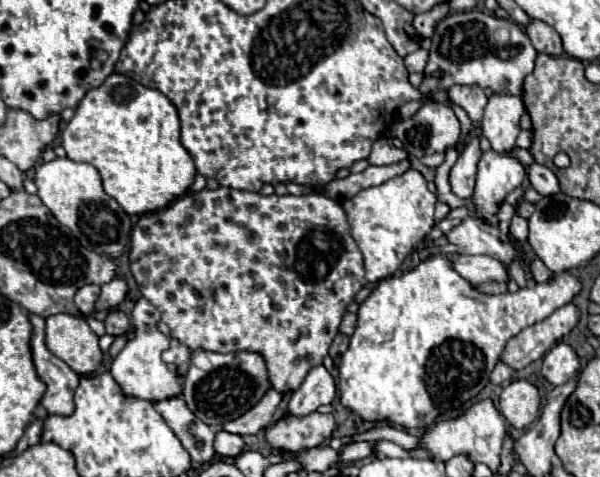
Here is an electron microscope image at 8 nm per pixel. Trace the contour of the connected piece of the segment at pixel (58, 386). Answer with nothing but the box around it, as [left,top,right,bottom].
[30,315,80,417]

